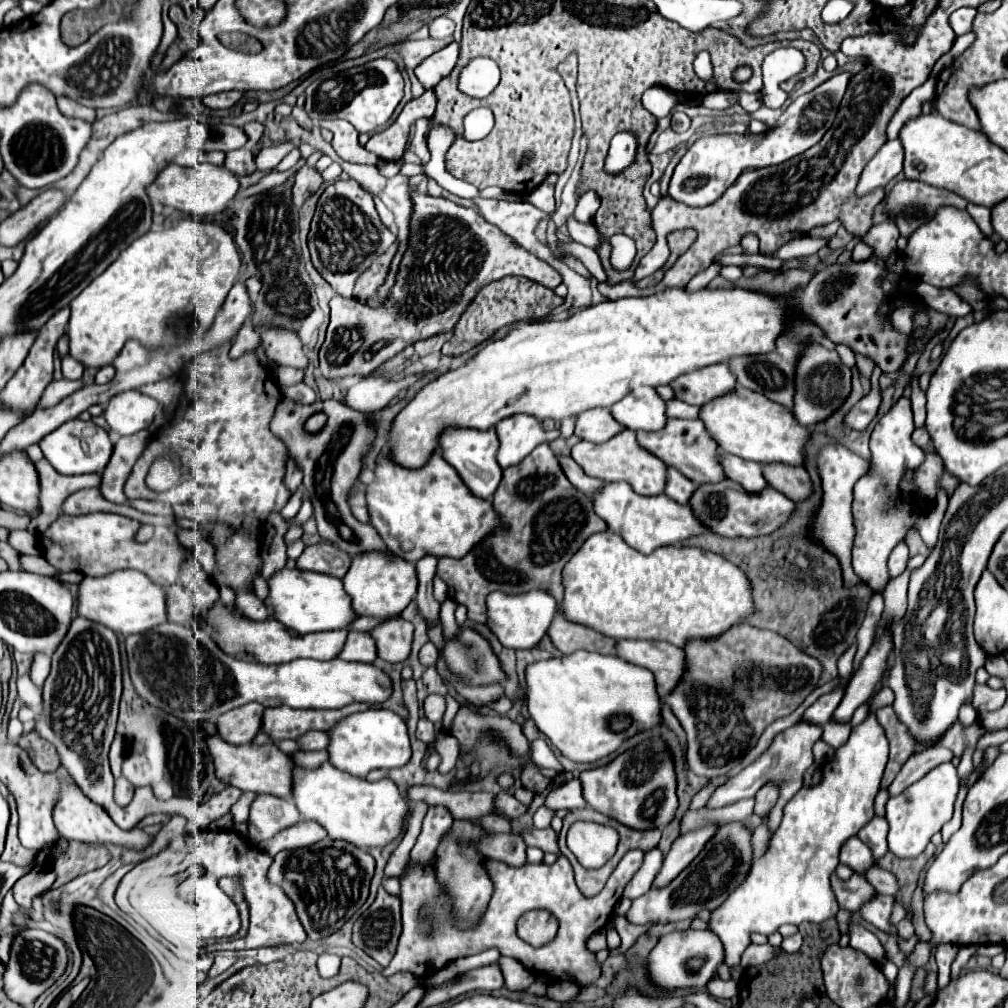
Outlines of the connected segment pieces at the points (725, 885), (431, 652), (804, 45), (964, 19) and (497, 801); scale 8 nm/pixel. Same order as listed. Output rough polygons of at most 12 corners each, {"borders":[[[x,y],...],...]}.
{"borders":[[[728,823],[666,887],[634,899],[630,923],[716,909],[752,865],[744,823]],[[428,643],[420,649],[418,659],[424,667],[436,663],[436,647]],[[796,39],[792,43],[806,57],[804,75],[812,75],[820,63],[820,49]],[[962,7],[950,17],[956,35],[970,33],[978,15],[974,7]],[[498,793],[494,807],[498,815],[518,819],[528,809],[512,793]]]}

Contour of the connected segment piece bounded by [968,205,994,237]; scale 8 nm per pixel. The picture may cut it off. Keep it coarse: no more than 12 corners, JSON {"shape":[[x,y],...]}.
{"shape":[[968,205],[968,213],[990,237],[994,233],[990,225],[990,209],[980,205]]}

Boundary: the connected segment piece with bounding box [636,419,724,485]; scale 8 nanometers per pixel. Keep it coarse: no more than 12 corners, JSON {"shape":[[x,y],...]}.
{"shape":[[700,419],[636,431],[640,447],[696,485],[724,479]]}

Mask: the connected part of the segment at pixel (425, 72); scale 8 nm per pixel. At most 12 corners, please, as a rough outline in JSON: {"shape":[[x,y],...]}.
{"shape":[[458,43],[424,59],[414,75],[434,89],[456,65]]}

